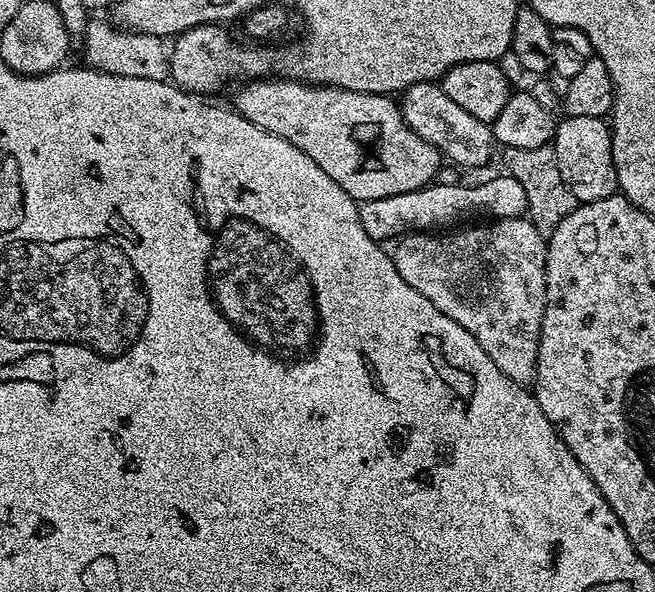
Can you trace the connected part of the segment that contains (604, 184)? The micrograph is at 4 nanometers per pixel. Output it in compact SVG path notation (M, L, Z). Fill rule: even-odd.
M563 117L553 132L553 148L558 163L558 172L568 189L574 194L577 203L598 201L615 195L617 176L613 164L612 132L609 123L603 118Z

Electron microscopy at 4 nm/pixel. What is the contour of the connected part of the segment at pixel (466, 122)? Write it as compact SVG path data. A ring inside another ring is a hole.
M439 83L415 84L405 88L399 105L410 130L414 130L418 138L426 138L426 142L433 144L447 159L449 156L458 167L480 168L491 158L494 141L490 125L462 110L462 106L457 106L451 98L446 98Z

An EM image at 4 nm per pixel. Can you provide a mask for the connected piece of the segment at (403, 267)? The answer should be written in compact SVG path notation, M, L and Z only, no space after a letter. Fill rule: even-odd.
M527 218L493 219L484 223L488 224L480 224L477 228L444 230L439 234L405 234L395 241L396 249L391 249L390 255L406 286L414 286L414 290L418 290L422 298L438 306L438 310L442 310L446 318L454 318L454 322L458 322L462 330L470 330L478 346L482 346L482 350L490 354L494 366L498 366L498 370L502 370L506 378L528 386L536 378L542 314L546 306L546 236Z

